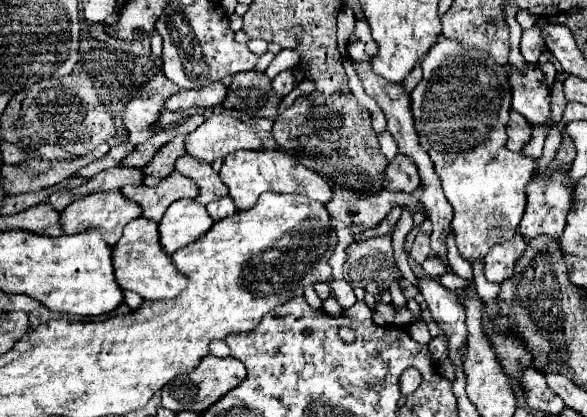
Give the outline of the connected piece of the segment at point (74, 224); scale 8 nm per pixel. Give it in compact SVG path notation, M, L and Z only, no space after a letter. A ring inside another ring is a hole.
M118 189L116 191L100 191L100 193L92 193L86 195L82 199L76 199L74 203L70 203L64 211L60 211L60 225L62 225L62 233L78 233L80 229L98 229L98 233L102 235L102 239L112 247L118 243L122 229L126 227L126 223L130 223L132 219L140 217L140 207L126 199Z

